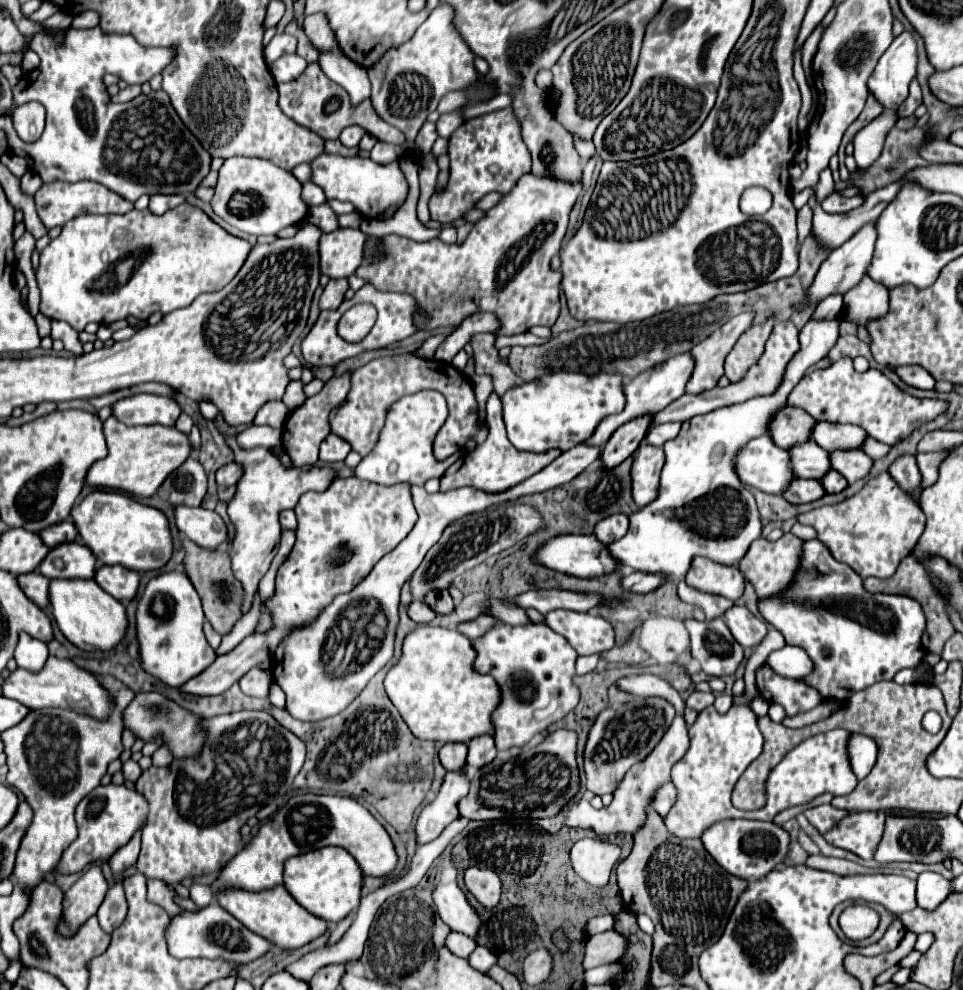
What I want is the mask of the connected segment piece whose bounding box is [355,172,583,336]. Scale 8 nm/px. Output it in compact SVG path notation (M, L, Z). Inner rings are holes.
M525 174L513 186L509 194L505 194L499 204L485 212L481 220L475 222L467 240L459 244L445 244L439 238L416 242L401 236L385 236L383 246L387 258L381 262L369 262L369 252L375 248L375 238L367 238L367 250L361 268L355 272L375 284L395 284L395 292L411 294L417 304L425 310L425 314L417 314L415 320L421 330L435 330L443 326L459 326L465 316L473 312L495 312L501 320L499 334L513 336L527 332L531 326L547 326L551 328L559 316L559 292L561 292L561 272L551 272L549 260L559 252L561 240L569 226L569 214L581 194L583 182L567 182L555 176L535 176Z

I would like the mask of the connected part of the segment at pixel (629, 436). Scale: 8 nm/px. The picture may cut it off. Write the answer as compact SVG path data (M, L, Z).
M645 414L619 426L615 434L609 438L609 442L605 444L605 450L601 454L603 466L613 468L613 466L619 466L625 458L629 458L637 450L639 442L647 436L651 424L653 424L653 416Z

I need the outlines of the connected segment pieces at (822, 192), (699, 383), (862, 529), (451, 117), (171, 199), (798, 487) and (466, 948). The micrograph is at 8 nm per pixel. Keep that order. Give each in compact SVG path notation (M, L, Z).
M827 167L825 168L825 170L821 172L819 182L815 187L817 202L819 202L819 204L821 205L823 200L825 200L825 198L834 191L835 190L832 171L830 170L829 167Z
M743 312L717 328L709 338L697 344L691 352L695 358L695 372L689 380L687 394L701 394L713 390L723 376L725 356L733 350L739 336L751 326L755 312Z
M881 472L871 478L851 498L799 514L797 520L805 526L813 526L817 540L829 548L833 558L851 566L861 578L889 578L903 556L913 552L925 530L925 514L921 512L919 502L909 496L909 492L899 488L889 472Z
M451 112L451 114L443 114L437 120L437 132L439 136L449 136L457 126L463 124L463 118L459 116L459 112Z
M153 196L149 200L149 210L153 214L165 214L171 208L177 208L179 204L183 204L185 198L183 196Z
M793 478L781 496L783 496L787 502L801 504L801 502L813 502L813 500L821 498L823 494L825 494L825 492L823 492L819 480Z
M451 932L451 934L447 936L447 940L445 940L445 946L447 946L455 956L467 958L469 952L473 952L473 948L475 948L477 944L475 944L473 938L469 938L469 936L461 934L461 932Z

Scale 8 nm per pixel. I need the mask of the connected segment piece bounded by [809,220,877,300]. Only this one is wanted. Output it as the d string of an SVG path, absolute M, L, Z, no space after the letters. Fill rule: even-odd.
M875 220L867 222L865 226L861 226L847 242L843 242L839 248L835 248L827 260L821 264L817 276L815 276L815 282L813 286L809 288L809 298L811 300L823 300L827 298L829 294L845 294L849 288L853 288L863 276L865 276L865 266L869 266L869 260L873 256L873 244L875 244L875 236L877 236L877 230L875 230Z

